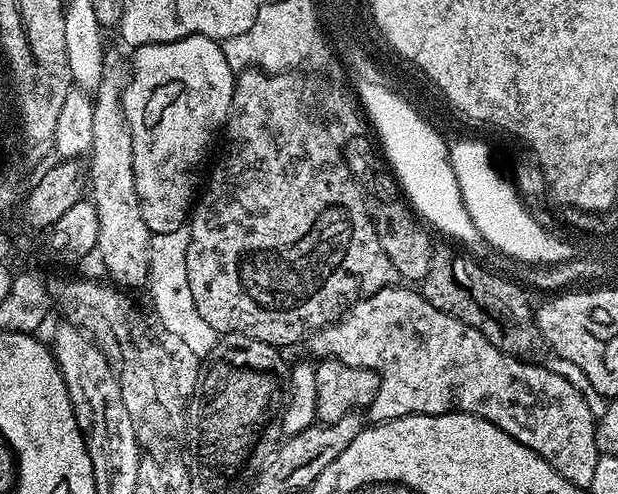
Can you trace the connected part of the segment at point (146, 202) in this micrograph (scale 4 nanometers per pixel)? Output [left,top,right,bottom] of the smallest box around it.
[121,35,236,235]

